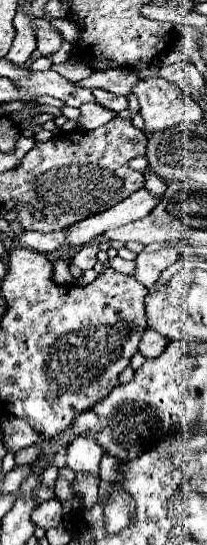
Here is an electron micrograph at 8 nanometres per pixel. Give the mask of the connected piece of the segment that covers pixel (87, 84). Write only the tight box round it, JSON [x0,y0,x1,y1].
[77,68,137,96]

